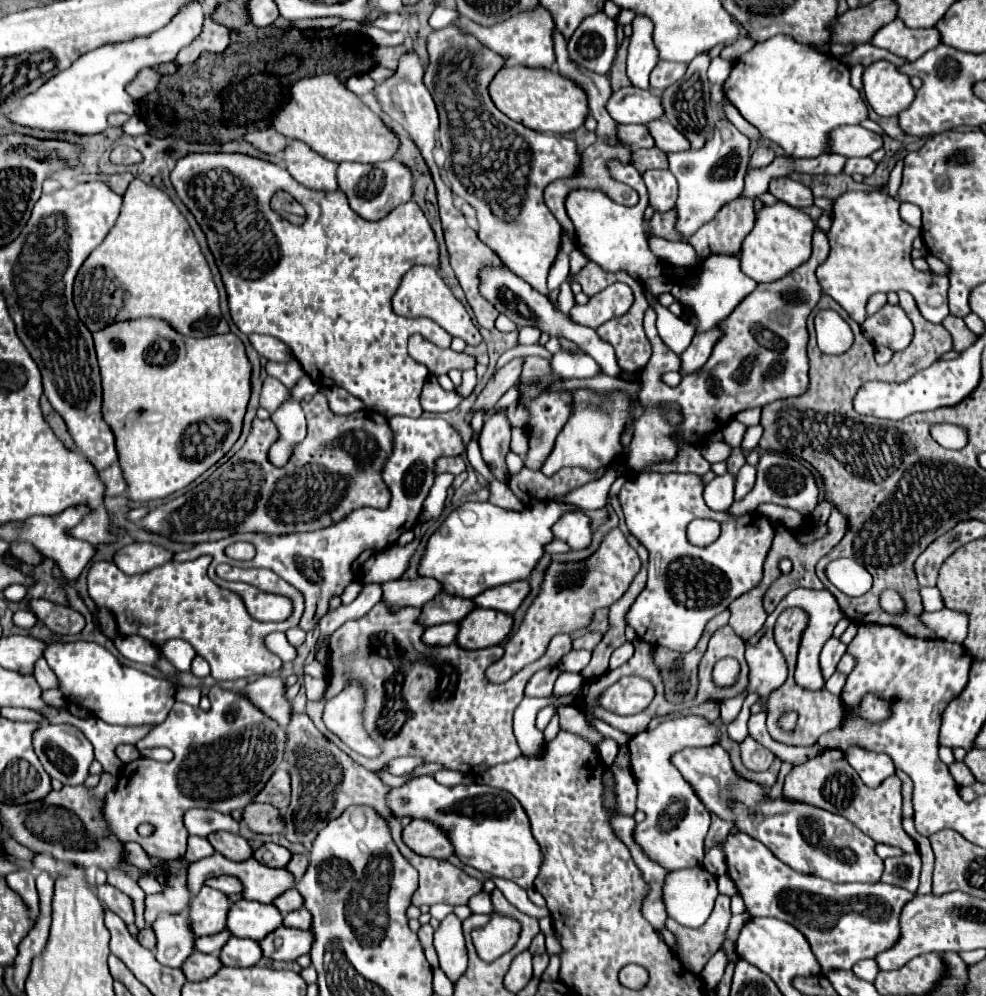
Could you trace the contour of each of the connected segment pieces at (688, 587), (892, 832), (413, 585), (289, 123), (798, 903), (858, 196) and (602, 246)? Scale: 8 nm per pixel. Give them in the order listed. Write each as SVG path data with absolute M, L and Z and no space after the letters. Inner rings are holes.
M638 474L638 476L630 476L618 494L618 502L624 510L624 518L626 518L626 526L630 534L636 536L638 542L650 554L648 582L628 612L628 624L636 630L640 640L654 644L654 646L666 646L678 652L688 652L696 648L698 640L704 634L704 626L716 614L724 612L734 598L752 590L760 582L762 564L764 564L764 558L770 550L772 536L774 536L774 528L770 520L762 516L760 512L750 512L740 518L734 518L728 512L714 512L704 504L702 490L704 486L700 482L700 476L694 476L694 474L692 476L690 474ZM694 518L718 520L722 524L720 538L706 548L692 546L686 540L686 526ZM658 554L662 556L660 570L656 570L654 566Z
M824 750L820 758L812 758L806 766L792 768L784 782L784 798L840 814L852 820L852 824L874 842L898 846L904 852L916 852L916 842L902 830L902 794L898 776L888 776L888 780L884 780L878 788L868 788L840 750Z
M414 578L414 580L392 580L382 584L382 602L398 612L402 608L422 608L428 600L432 600L440 592L440 584L432 582L432 578Z
M320 74L294 82L288 100L272 120L272 128L288 140L308 144L316 154L332 162L376 164L390 160L398 146L390 128L350 90L346 90L334 74Z
M740 832L724 842L728 874L738 886L752 916L772 916L796 926L810 942L822 970L850 970L858 960L874 958L898 938L900 906L914 894L884 882L834 884L820 876L802 874L778 860L762 842Z
M846 192L834 200L832 226L828 230L830 254L818 266L816 276L822 292L832 296L852 320L862 325L866 319L866 300L874 292L908 290L928 322L942 322L948 312L948 278L932 270L916 270L910 250L920 230L908 226L898 216L900 202L886 192Z
M618 158L608 160L610 178L638 190L640 202L634 208L616 204L602 190L578 188L566 196L566 214L576 230L576 248L592 262L596 262L606 272L626 272L636 280L648 280L662 276L662 262L652 254L646 234L644 234L644 210L648 206L648 194L642 176L632 164L624 164Z

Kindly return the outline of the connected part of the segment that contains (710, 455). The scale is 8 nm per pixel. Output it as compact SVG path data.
M726 442L706 444L704 450L702 450L702 456L704 456L710 464L714 464L714 462L724 462L724 460L728 458L728 454L730 454L730 446L728 446Z

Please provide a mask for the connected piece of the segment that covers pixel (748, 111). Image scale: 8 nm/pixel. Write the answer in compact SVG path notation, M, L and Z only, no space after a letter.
M786 34L772 36L736 58L722 90L742 118L756 126L764 138L782 146L792 158L820 156L826 148L828 130L868 118L866 102L850 86L850 68Z

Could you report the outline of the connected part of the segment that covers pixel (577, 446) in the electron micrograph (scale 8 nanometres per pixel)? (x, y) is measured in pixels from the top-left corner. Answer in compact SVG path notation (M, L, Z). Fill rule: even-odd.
M574 388L572 392L572 410L566 426L556 436L554 448L542 464L542 472L546 476L560 470L560 466L580 466L586 470L596 470L600 466L608 466L616 456L622 454L620 434L626 422L638 420L644 414L644 404L638 394L628 394L626 390L598 392L592 388Z

